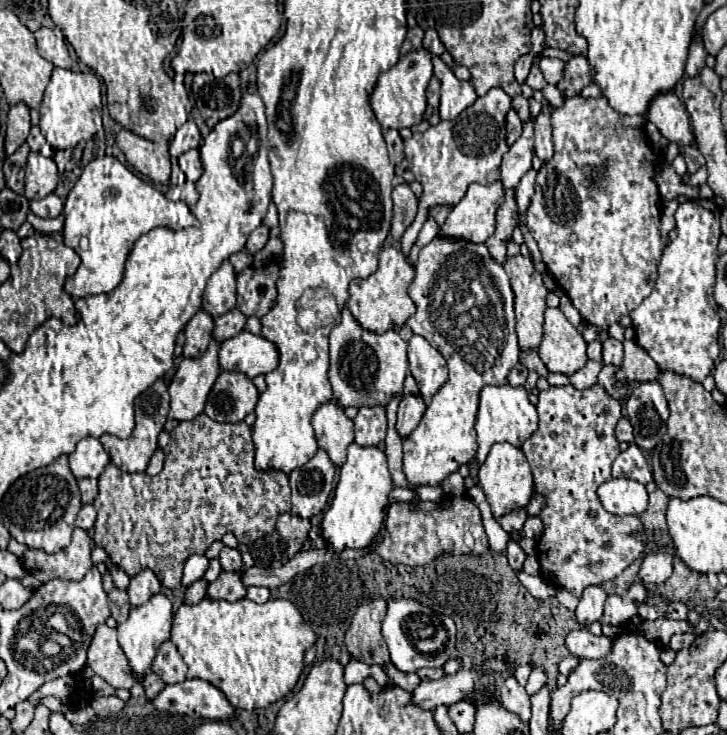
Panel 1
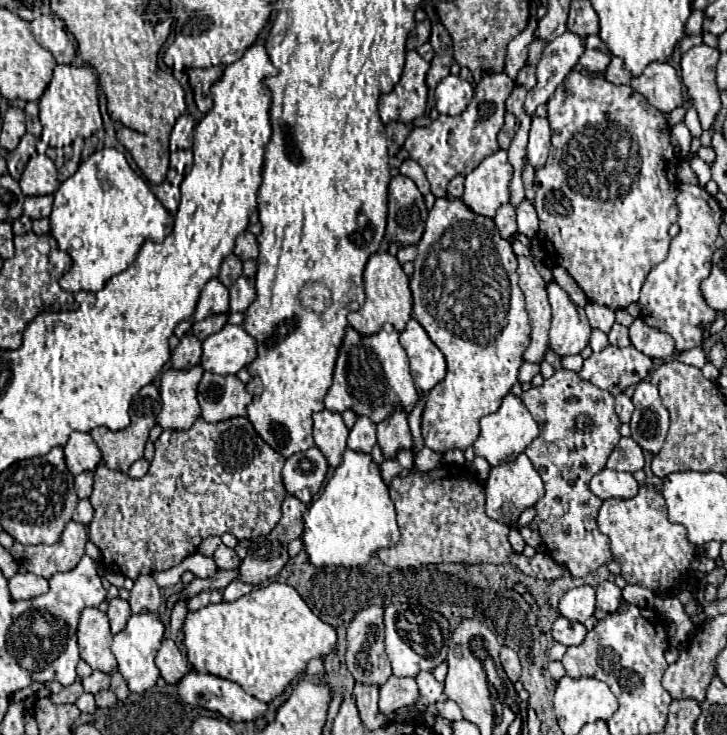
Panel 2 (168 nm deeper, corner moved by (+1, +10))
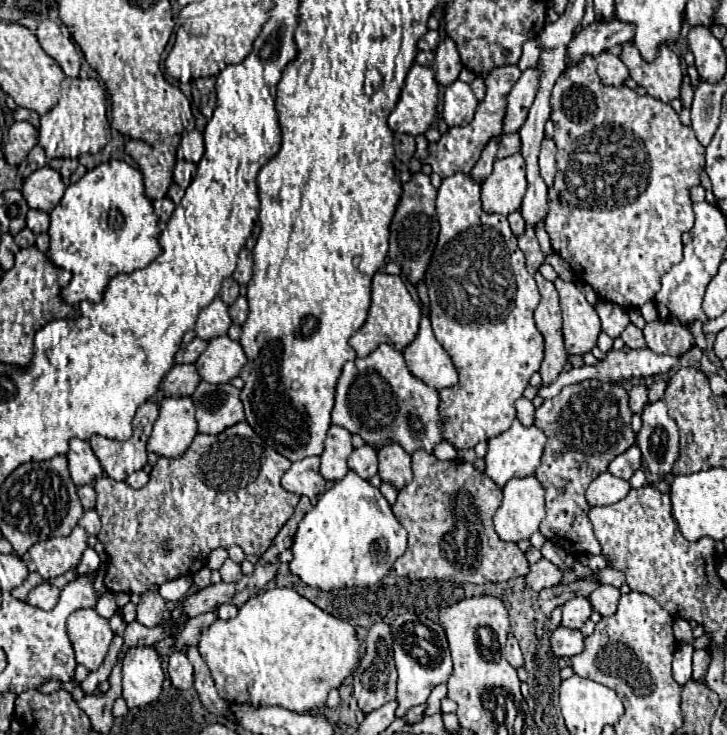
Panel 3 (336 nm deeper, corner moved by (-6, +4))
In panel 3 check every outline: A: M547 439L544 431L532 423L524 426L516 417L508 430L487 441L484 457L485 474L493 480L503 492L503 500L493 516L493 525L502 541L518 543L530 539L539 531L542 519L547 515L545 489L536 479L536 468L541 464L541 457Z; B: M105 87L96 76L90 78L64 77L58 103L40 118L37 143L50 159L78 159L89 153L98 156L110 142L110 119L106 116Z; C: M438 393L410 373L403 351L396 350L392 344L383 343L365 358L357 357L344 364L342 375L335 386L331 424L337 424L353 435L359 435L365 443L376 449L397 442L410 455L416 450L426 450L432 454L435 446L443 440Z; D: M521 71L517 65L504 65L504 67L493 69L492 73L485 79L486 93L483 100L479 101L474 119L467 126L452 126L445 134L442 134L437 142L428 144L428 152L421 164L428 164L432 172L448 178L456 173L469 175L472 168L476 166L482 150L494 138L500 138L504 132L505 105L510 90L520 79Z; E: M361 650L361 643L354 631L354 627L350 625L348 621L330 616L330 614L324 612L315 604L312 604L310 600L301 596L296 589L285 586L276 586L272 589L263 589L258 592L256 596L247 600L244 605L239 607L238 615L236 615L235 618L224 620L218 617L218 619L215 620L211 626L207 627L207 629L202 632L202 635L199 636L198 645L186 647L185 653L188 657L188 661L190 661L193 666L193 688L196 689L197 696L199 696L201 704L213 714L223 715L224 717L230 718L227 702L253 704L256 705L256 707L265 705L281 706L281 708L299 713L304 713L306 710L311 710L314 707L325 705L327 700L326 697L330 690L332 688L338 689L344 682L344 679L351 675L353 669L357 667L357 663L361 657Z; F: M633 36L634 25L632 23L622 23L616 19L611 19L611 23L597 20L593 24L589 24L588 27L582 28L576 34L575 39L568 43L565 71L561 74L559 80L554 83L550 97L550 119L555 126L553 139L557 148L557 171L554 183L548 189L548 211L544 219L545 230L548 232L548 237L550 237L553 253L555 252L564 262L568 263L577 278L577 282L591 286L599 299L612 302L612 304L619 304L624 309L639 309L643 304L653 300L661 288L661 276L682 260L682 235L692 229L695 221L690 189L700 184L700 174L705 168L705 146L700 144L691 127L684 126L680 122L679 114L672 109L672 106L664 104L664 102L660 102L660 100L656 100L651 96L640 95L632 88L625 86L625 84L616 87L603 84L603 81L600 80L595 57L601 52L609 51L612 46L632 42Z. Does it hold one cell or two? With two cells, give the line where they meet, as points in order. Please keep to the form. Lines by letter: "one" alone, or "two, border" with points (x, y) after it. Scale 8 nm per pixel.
A: two, border (534, 475), (512, 477), (502, 489)
B: one
C: one
D: one
E: two, border (197, 646), (198, 653), (208, 668), (215, 689), (227, 701)
F: two, border (594, 57), (586, 55), (576, 64), (565, 69)

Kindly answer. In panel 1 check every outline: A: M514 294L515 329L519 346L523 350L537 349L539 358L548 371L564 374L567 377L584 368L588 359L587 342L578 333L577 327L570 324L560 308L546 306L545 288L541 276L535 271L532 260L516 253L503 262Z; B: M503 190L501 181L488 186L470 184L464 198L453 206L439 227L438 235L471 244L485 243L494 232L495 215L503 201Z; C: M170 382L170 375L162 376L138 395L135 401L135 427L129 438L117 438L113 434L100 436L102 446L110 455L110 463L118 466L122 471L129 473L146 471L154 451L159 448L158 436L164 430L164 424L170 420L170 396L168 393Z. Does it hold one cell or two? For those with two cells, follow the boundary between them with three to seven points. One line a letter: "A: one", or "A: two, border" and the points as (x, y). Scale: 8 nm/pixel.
A: two, border (546, 306), (542, 324), (542, 337), (537, 345), (537, 349)
B: one
C: one

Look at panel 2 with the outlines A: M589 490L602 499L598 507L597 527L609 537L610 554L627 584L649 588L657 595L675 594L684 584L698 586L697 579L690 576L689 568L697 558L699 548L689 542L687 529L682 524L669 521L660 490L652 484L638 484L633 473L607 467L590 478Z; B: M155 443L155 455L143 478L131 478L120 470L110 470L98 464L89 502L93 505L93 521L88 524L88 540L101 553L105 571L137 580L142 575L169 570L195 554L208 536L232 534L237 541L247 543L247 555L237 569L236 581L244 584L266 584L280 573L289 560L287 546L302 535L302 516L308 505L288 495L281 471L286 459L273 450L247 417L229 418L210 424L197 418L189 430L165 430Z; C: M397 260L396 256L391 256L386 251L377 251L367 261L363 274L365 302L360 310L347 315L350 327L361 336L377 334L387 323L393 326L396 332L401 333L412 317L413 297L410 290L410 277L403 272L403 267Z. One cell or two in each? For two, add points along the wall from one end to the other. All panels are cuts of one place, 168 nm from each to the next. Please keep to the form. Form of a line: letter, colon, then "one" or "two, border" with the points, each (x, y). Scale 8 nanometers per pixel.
A: two, border (639, 484), (636, 492), (631, 497), (609, 497), (602, 499)
B: two, border (288, 495), (281, 503), (280, 518), (270, 531), (257, 539), (246, 542)
C: one

